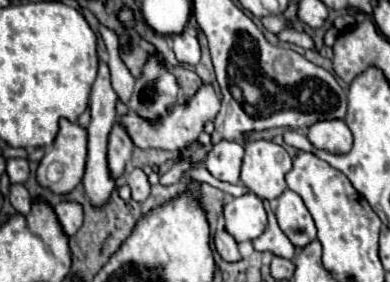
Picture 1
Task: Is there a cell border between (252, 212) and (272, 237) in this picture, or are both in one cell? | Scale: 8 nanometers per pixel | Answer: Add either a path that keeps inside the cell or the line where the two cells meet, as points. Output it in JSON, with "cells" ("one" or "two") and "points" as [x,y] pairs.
{"cells":"two","points":[[252,242],[260,237],[267,227],[266,205]]}

